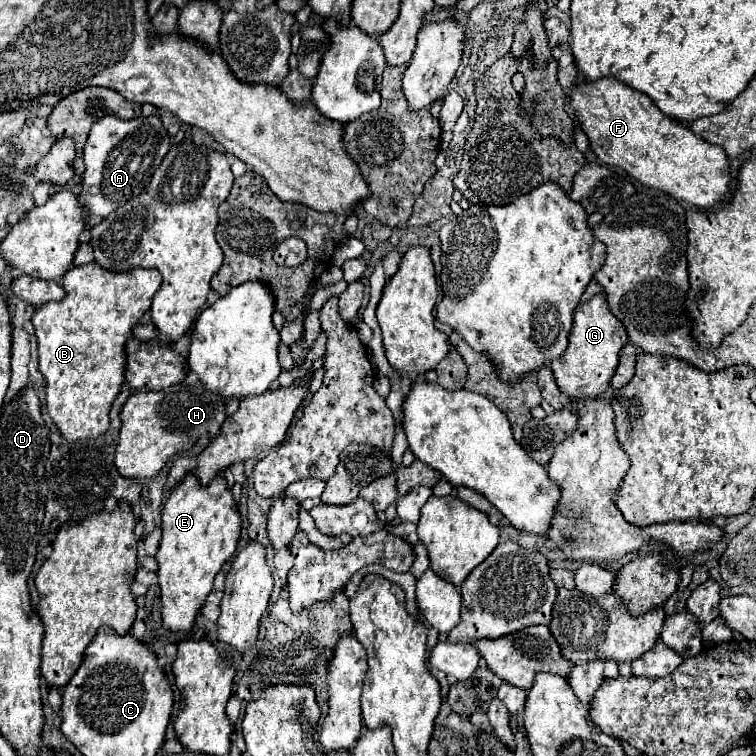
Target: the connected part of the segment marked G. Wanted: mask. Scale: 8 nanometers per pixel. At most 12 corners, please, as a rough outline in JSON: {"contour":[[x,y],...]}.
{"contour":[[605,292],[575,308],[551,364],[559,390],[601,396],[629,340]]}

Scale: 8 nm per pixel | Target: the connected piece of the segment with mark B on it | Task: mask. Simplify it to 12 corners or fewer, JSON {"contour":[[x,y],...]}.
{"contour":[[73,266],[37,308],[47,410],[97,438],[155,268]]}

